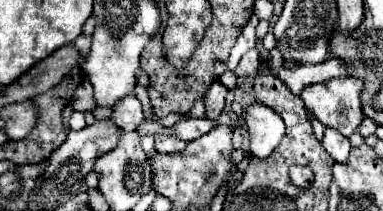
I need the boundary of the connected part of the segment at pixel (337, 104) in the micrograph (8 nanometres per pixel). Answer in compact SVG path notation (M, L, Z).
M346 75L346 77L334 77L334 79L324 81L324 83L308 85L300 93L300 97L302 97L306 109L310 113L314 113L326 127L332 127L332 129L340 131L342 135L350 137L358 129L362 119L364 119L364 113L362 113L362 91L364 91L364 81L358 79L358 77Z

